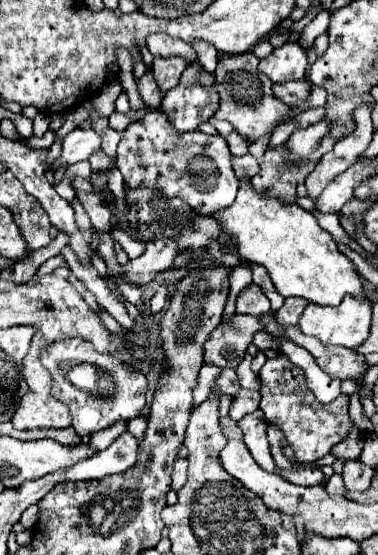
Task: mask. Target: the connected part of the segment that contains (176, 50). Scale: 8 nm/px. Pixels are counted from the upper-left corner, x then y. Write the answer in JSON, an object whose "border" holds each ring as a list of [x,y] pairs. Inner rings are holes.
{"border":[[[150,34],[146,38],[148,50],[152,54],[170,58],[170,56],[182,56],[186,58],[190,64],[196,62],[196,52],[192,46],[188,46],[188,42],[180,42],[180,38],[168,38],[168,34]]]}

